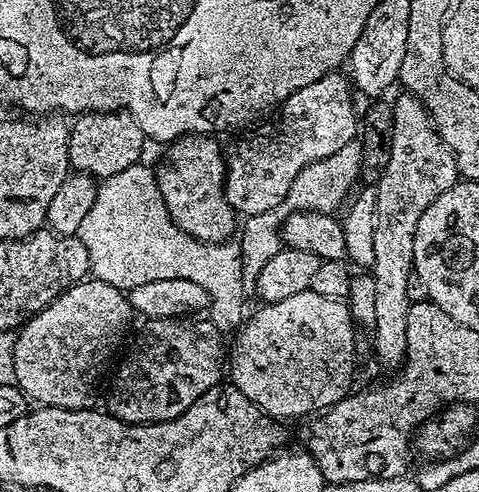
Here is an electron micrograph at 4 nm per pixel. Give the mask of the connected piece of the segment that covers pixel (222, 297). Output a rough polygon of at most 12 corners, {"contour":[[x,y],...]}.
{"contour":[[237,230],[223,243],[184,239],[184,275],[206,289],[222,335],[246,319]]}

